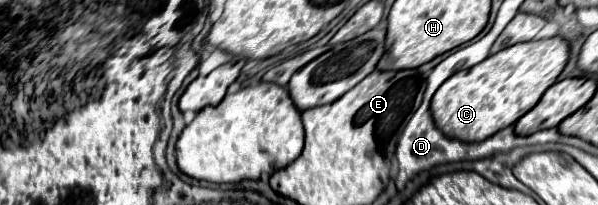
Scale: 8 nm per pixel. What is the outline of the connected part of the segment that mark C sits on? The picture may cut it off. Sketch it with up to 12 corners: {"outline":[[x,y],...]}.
{"outline":[[561,37],[511,45],[431,99],[441,133],[477,143],[537,105]]}

